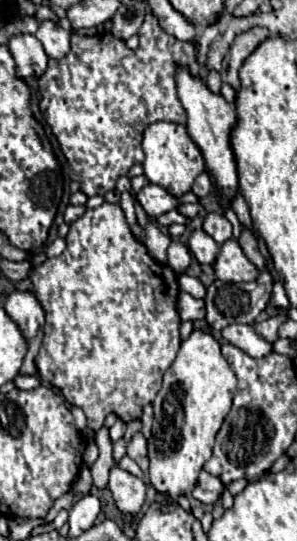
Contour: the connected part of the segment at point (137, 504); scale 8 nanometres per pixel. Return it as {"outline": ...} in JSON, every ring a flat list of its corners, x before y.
{"outline":[[113,464,111,472,109,472,109,490,117,502,117,508,125,516,135,516,145,502,147,486,137,476,133,476,133,474,125,472,123,468,119,468,117,464]]}

